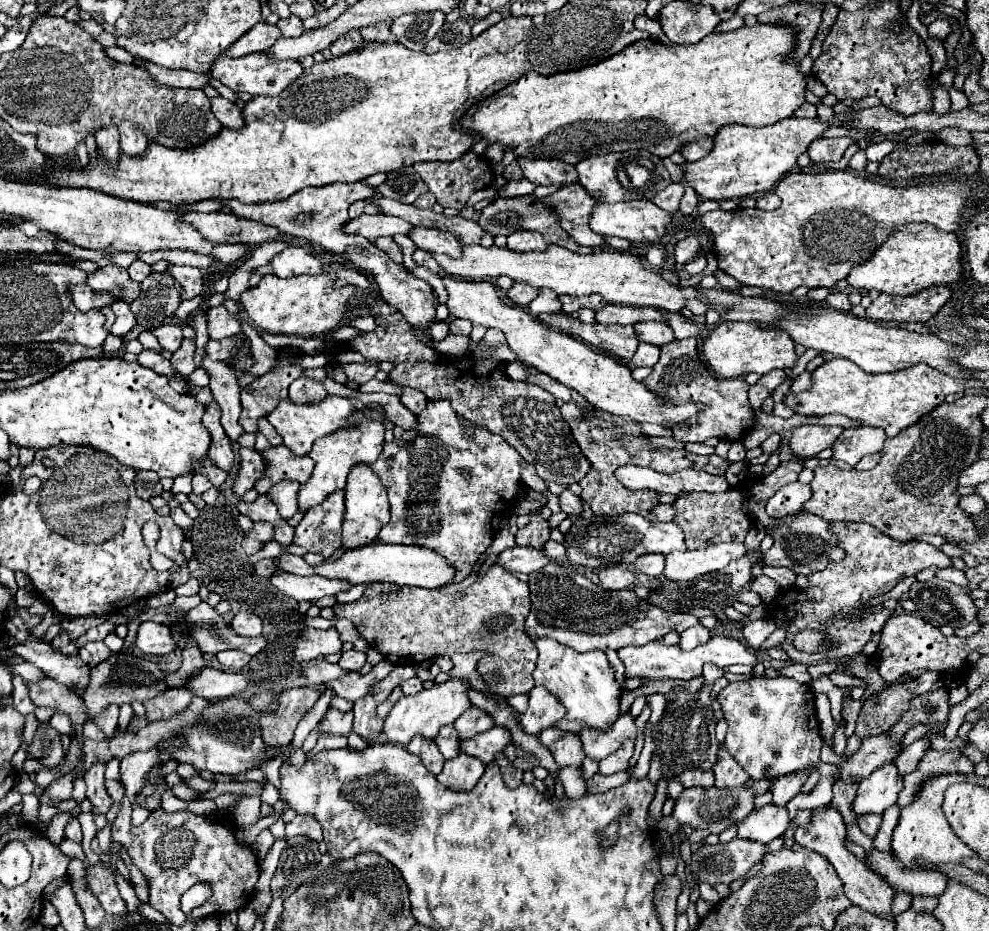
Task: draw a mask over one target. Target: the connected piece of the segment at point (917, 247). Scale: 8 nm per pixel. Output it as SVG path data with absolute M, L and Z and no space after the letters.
M913 223L897 229L867 263L853 267L847 281L855 289L877 289L893 295L913 295L931 285L949 285L957 281L961 273L961 239L955 233L937 231L937 227L929 223Z

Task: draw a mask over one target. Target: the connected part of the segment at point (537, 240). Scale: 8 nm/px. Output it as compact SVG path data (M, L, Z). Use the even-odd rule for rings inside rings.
M517 231L507 237L507 247L515 253L529 253L529 251L545 251L549 241L537 231Z

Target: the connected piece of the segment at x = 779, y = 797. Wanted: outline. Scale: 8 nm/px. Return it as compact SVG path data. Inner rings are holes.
M797 771L797 773L789 773L785 777L781 777L775 787L773 787L773 805L777 807L785 807L799 791L801 791L801 785L805 783L807 775L803 771Z

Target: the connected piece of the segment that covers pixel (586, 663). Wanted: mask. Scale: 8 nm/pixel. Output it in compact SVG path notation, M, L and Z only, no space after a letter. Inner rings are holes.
M533 639L539 649L537 669L533 673L535 685L551 691L567 709L567 719L581 721L597 731L609 731L617 721L621 709L621 685L617 683L611 665L603 651L577 653L565 645L559 645L553 639Z

